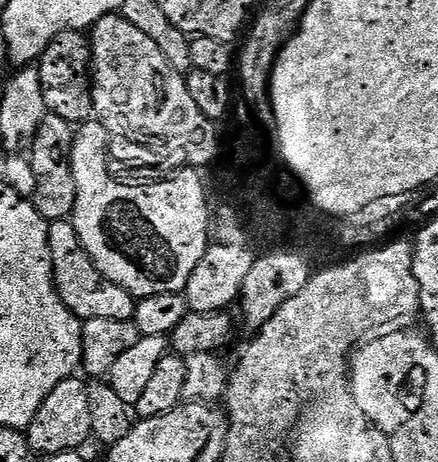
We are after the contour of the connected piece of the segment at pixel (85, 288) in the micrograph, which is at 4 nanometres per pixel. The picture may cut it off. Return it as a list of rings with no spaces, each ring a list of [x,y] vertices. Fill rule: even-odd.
[[[71,219],[54,220],[48,226],[48,249],[52,263],[52,283],[60,301],[82,322],[94,318],[106,318],[113,322],[132,320],[136,314],[137,297],[130,295],[117,284],[107,283],[94,262],[86,254],[74,230]]]

